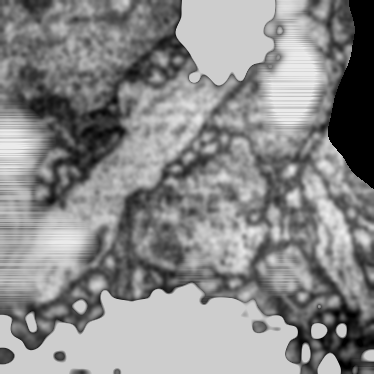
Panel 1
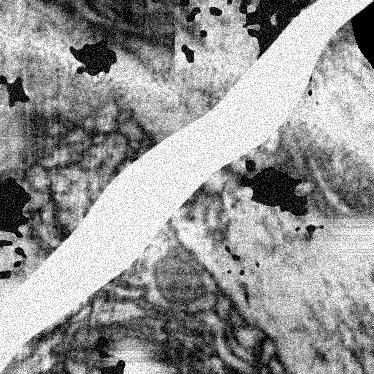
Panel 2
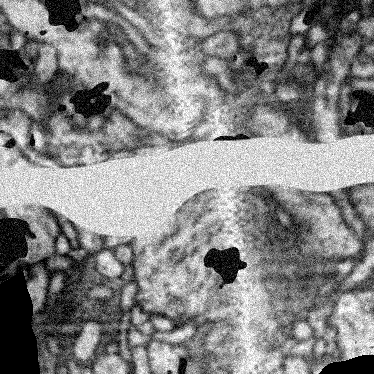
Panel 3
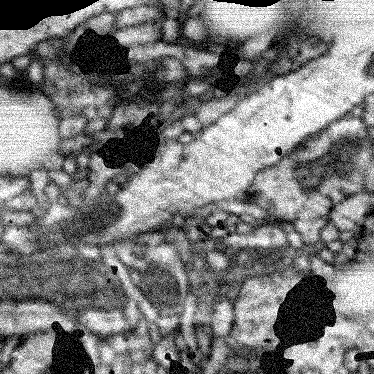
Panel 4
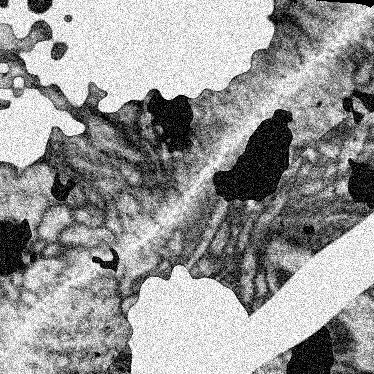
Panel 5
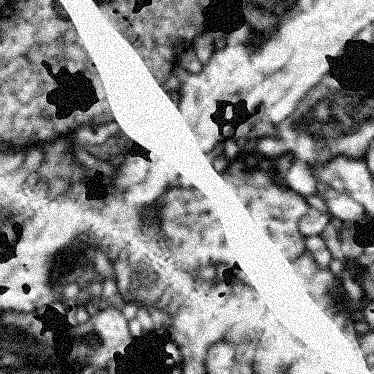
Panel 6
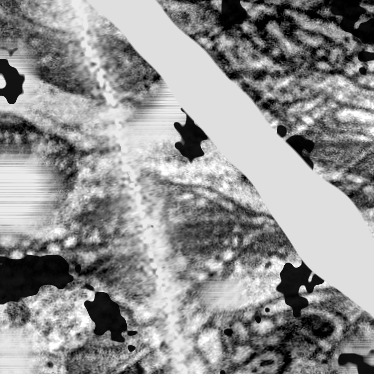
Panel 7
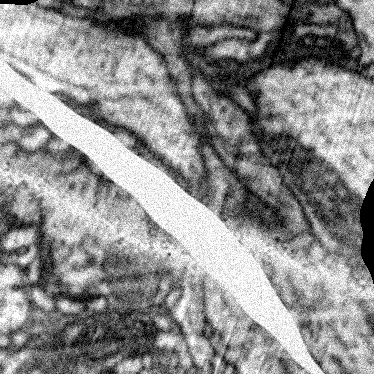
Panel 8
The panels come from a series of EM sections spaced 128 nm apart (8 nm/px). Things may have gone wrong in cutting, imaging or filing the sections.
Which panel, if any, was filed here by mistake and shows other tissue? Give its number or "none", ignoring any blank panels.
none

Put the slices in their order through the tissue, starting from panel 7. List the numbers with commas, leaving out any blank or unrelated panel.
7, 4, 5, 6, 1, 3, 8, 2

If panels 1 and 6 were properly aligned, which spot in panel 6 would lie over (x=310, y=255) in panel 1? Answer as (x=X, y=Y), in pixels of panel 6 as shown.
(x=365, y=261)

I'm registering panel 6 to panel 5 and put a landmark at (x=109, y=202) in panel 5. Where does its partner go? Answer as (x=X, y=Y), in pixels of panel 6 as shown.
(x=237, y=147)

